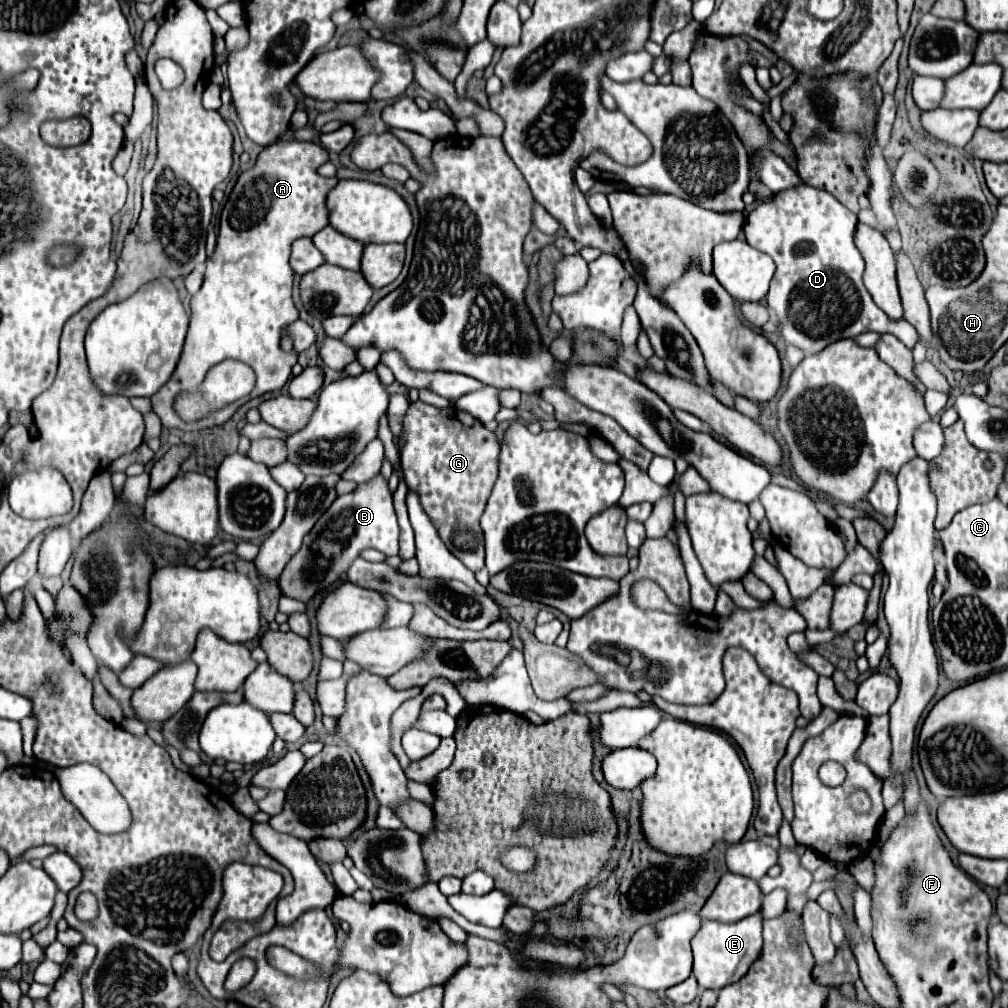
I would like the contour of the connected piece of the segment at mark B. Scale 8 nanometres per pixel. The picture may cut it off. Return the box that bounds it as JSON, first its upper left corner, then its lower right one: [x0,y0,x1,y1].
[277,475,399,603]

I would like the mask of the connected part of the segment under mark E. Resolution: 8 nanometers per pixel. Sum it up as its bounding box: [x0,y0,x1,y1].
[691,915,763,991]

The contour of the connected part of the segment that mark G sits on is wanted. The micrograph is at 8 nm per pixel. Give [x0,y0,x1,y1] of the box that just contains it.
[401,401,499,571]

